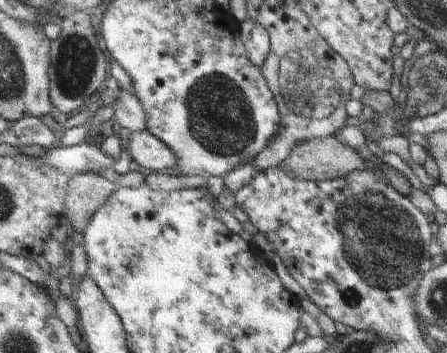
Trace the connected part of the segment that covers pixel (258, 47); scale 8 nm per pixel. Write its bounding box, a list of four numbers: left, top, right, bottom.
[239,16,270,69]

